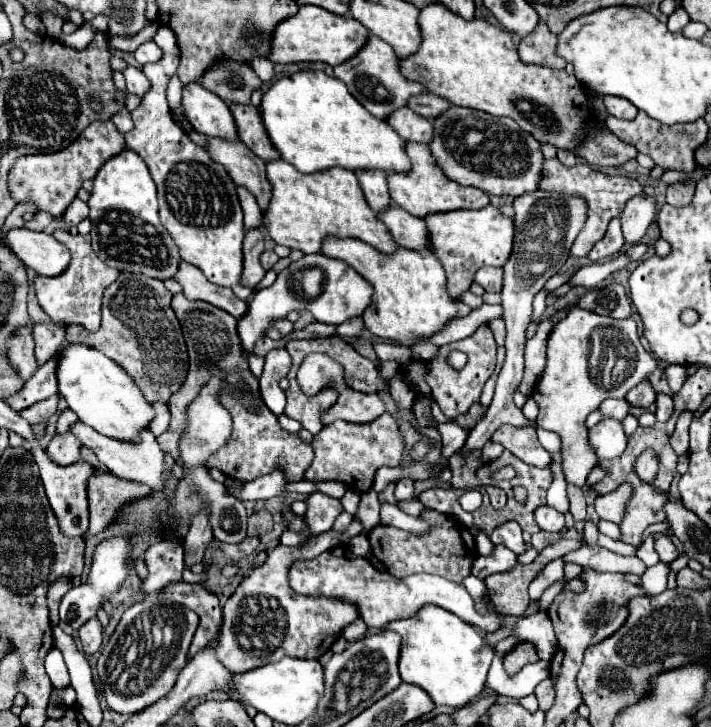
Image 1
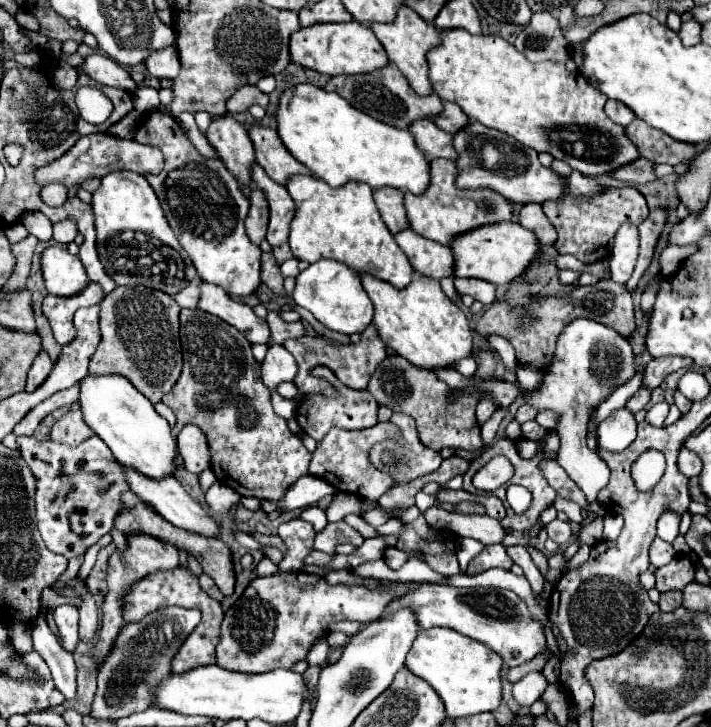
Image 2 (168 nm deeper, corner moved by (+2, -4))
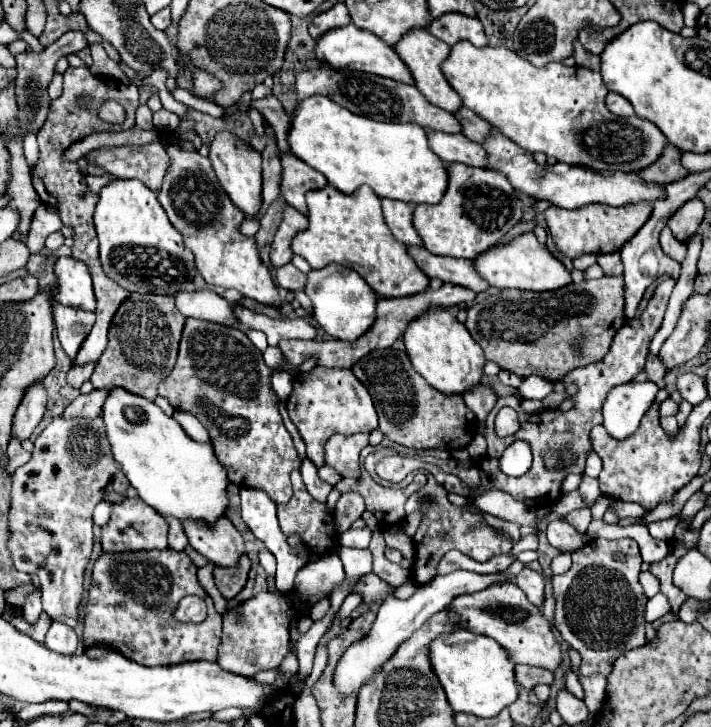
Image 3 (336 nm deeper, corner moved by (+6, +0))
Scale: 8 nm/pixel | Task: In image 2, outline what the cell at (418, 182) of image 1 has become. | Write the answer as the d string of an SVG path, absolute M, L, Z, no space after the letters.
M432 159L430 161L430 185L422 195L404 193L404 207L408 223L420 235L448 245L454 235L470 231L472 227L480 227L484 223L510 221L512 205L492 189L456 189L454 187L456 165L450 159Z

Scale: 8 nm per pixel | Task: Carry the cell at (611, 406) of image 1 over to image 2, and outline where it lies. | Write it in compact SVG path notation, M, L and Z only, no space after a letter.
M638 389L630 399L628 399L628 403L624 405L630 413L638 413L640 409L644 409L644 405L650 401L650 393L648 391L644 391L644 389Z

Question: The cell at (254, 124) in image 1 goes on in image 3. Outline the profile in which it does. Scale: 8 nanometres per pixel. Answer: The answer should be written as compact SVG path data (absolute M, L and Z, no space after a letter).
M282 155L282 193L286 197L286 201L296 207L298 211L302 211L304 215L308 213L306 207L306 193L312 189L322 189L328 185L328 181L324 179L324 175L320 175L316 169L312 169L310 165L306 165L304 161L300 161L294 155Z

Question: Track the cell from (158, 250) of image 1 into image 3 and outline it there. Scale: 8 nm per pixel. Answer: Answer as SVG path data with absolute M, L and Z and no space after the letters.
M136 179L112 181L100 191L94 213L100 239L100 261L104 273L132 293L178 295L186 291L196 275L194 255L184 245L180 231L172 227L156 193Z

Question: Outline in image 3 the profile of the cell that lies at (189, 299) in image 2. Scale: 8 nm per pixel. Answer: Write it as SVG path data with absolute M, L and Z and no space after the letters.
M210 289L176 295L176 307L184 317L204 319L226 327L238 327L238 319L232 311L232 305Z

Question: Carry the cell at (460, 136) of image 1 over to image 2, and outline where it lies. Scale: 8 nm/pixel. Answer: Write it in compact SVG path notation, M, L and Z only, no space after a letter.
M472 119L466 127L456 131L452 135L452 145L458 153L458 159L454 161L458 167L456 187L458 189L478 189L486 187L500 195L504 195L512 203L544 203L544 201L556 201L564 195L564 191L570 191L572 195L594 195L602 189L592 177L586 177L578 171L574 171L566 181L556 175L552 169L542 167L538 161L538 153L532 147L522 145L514 137L484 127L480 121Z

